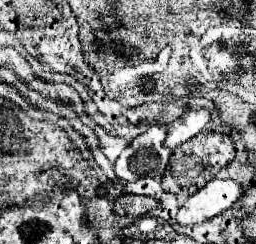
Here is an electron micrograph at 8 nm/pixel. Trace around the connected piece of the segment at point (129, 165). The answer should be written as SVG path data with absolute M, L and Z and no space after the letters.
M153 125L143 135L135 137L129 143L119 159L115 161L115 175L123 181L137 181L141 177L157 177L163 175L171 149L163 145L165 127Z

